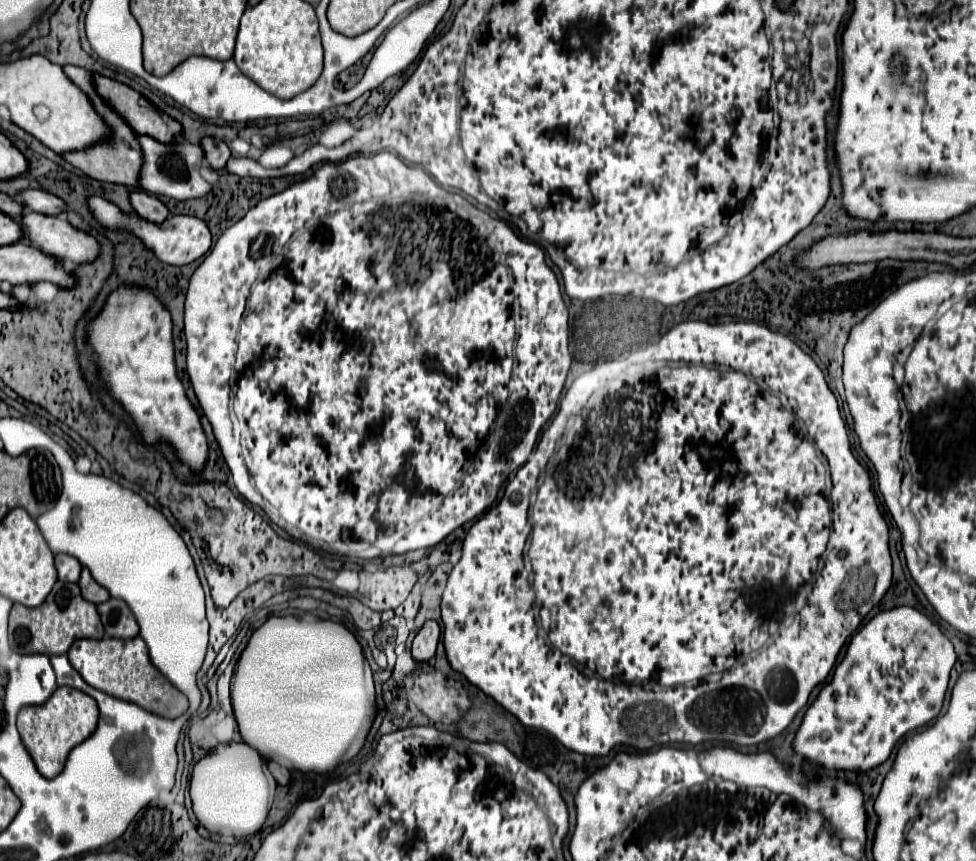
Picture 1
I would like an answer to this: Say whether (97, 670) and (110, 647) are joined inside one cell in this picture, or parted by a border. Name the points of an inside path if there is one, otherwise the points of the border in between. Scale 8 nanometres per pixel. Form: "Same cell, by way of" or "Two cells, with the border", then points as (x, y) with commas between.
Same cell, by way of (105, 658)

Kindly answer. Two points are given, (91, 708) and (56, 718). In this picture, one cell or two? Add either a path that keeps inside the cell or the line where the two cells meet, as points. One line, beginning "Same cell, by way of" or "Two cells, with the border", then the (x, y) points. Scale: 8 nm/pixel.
Same cell, by way of (86, 716)

